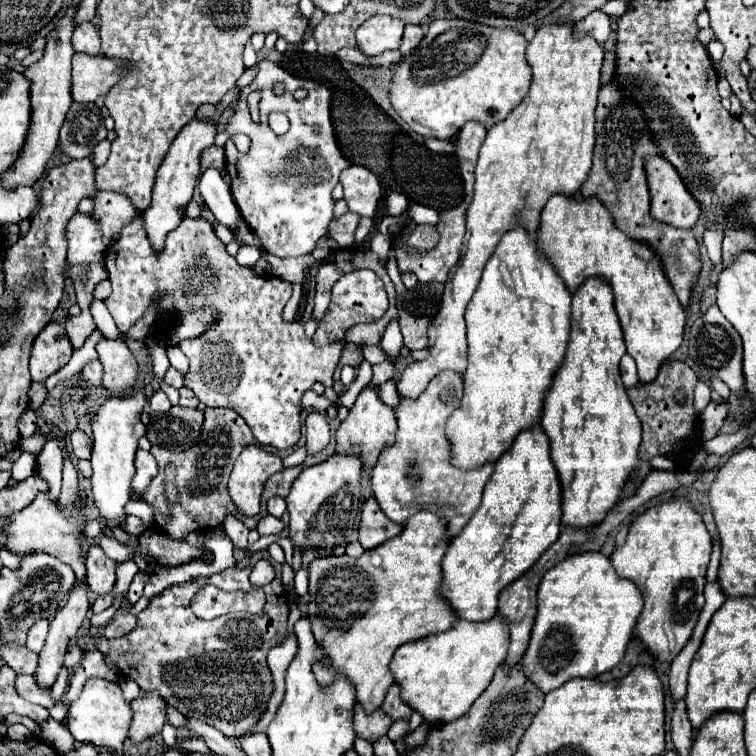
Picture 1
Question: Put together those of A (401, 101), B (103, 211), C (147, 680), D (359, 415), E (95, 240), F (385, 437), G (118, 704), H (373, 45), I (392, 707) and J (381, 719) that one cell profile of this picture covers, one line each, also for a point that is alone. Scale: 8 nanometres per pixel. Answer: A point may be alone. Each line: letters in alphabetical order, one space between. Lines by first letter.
A
B
C
D F
E
G
H
I
J

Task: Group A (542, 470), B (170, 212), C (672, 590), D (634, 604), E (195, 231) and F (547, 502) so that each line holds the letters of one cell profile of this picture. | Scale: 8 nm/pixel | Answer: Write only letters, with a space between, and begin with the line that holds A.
A F
B
C
D
E

